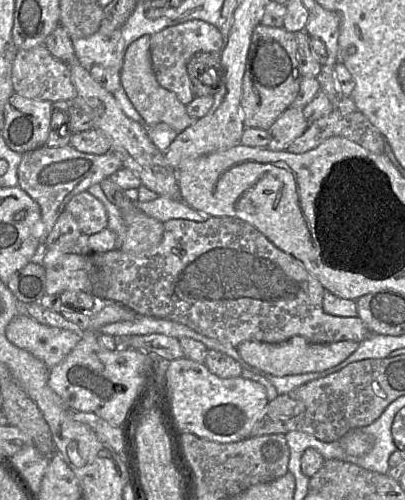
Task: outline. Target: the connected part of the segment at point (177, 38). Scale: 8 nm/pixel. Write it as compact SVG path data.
M190 20L169 26L150 36L152 67L158 83L173 92L180 102L187 105L194 99L187 73L188 60L198 52L220 52L223 38L220 30L202 20Z

